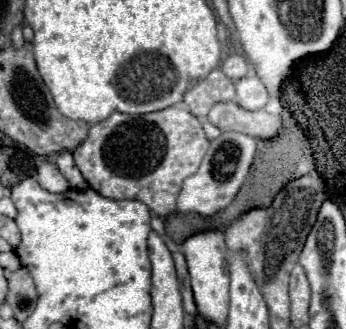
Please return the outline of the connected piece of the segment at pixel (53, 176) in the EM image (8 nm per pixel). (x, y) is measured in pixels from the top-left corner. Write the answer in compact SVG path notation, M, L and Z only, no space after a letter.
M46 160L38 166L38 184L48 192L66 192L70 188L66 178L58 172L54 162L50 162L50 160Z

